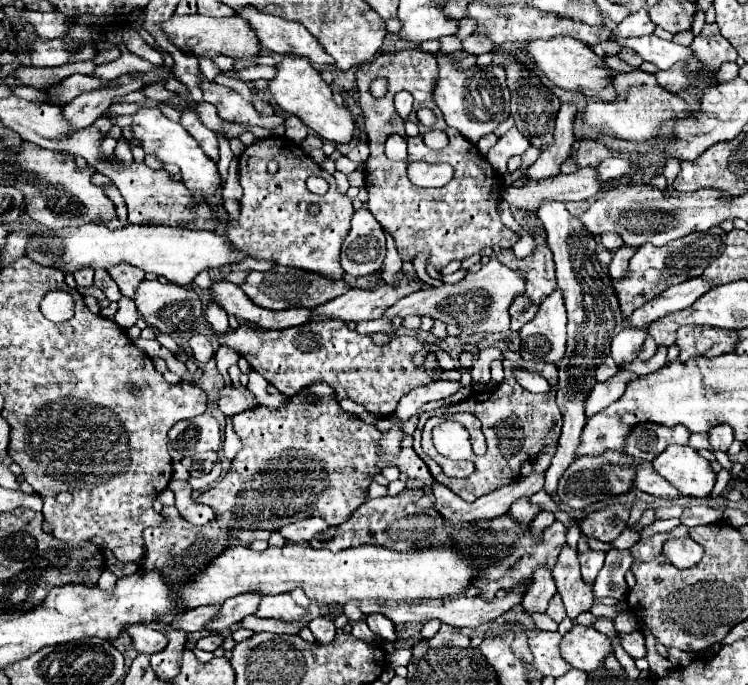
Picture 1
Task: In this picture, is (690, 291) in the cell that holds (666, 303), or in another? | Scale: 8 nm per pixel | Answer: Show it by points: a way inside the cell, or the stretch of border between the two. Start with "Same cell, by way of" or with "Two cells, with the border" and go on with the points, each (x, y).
Same cell, by way of (681, 299)

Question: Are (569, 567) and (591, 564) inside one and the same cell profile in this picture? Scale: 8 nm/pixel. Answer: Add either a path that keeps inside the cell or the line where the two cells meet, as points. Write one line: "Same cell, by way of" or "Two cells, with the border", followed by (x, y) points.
Two cells, with the border (578, 552), (578, 559), (581, 565), (582, 579), (584, 579), (586, 583), (593, 584)

